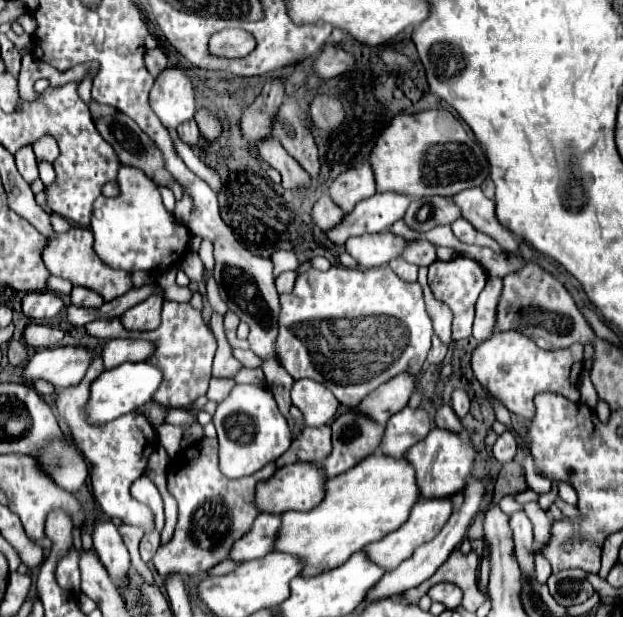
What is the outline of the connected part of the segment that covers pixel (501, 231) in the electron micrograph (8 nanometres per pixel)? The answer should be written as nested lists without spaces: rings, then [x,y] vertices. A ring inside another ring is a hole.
[[[481,187],[465,189],[457,195],[453,195],[451,199],[461,209],[463,219],[467,219],[477,231],[491,235],[507,253],[515,255],[515,251],[517,251],[515,237],[505,227],[499,225],[499,221],[495,217],[495,203],[483,195]]]

